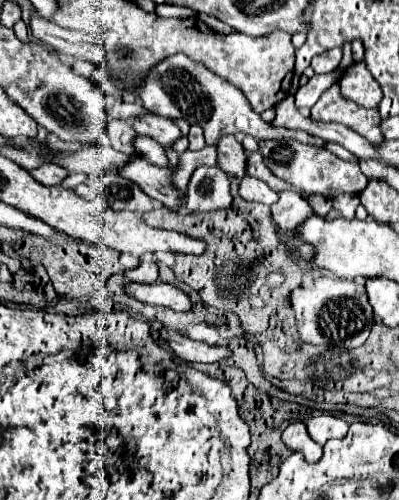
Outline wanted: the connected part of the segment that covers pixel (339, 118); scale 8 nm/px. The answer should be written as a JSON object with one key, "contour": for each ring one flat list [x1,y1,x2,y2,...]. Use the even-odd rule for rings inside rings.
{"contour":[[337,85,329,87,321,95,321,99,311,107,311,119,325,121,325,123,343,123,375,145,383,141,383,135,379,129,379,123,381,123,379,111,363,109,353,101,345,99]]}

